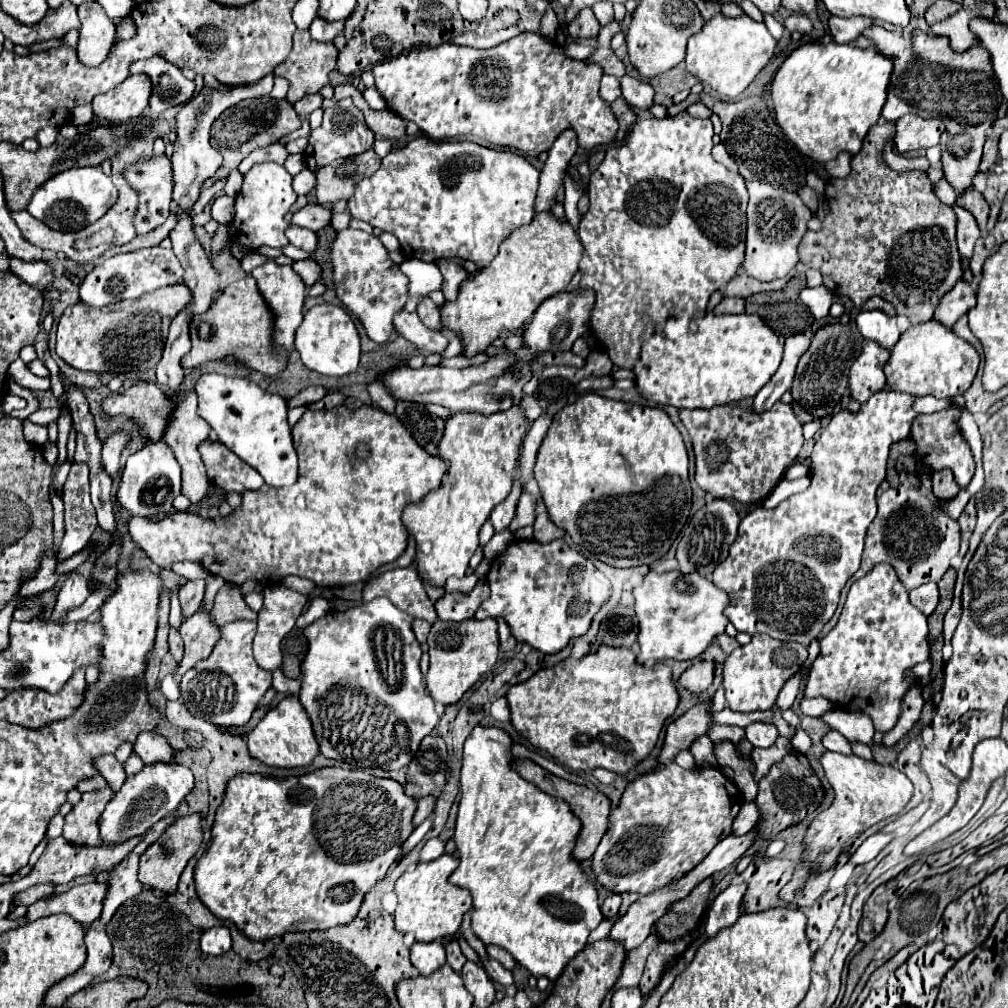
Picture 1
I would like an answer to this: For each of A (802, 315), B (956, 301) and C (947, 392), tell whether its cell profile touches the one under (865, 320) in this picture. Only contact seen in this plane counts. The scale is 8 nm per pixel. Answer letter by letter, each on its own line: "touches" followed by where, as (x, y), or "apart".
A: apart
B: apart
C: touches (896, 341)

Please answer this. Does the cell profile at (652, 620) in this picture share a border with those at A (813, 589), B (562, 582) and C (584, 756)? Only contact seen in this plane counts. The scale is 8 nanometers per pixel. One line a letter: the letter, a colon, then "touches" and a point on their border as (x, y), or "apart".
A: touches (726, 594)
B: apart
C: touches (649, 663)

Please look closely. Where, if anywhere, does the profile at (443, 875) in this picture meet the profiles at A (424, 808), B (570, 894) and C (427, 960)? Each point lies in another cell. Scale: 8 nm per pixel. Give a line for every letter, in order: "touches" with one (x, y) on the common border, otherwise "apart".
A: apart
B: touches (461, 886)
C: touches (429, 942)

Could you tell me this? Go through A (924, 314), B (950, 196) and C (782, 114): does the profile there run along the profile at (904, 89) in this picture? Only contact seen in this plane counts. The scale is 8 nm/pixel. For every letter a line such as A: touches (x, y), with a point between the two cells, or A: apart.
A: touches (888, 120)
B: touches (949, 184)
C: touches (889, 78)

